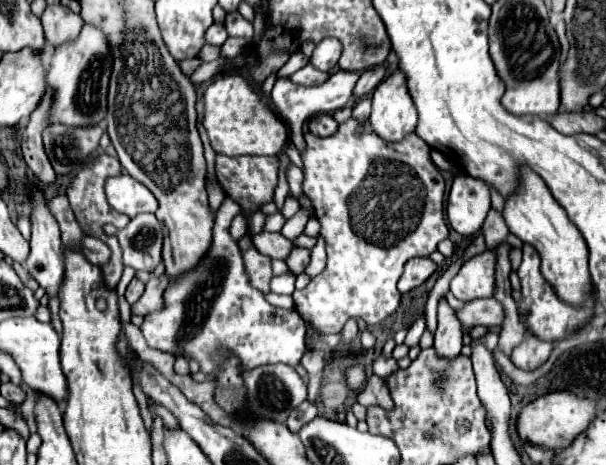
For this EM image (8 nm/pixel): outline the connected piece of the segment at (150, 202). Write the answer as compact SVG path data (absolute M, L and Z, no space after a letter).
M128 174L116 176L106 182L106 196L108 204L114 210L130 218L142 212L156 212L158 208L158 200L154 198L154 194L144 184L132 180L132 176Z

